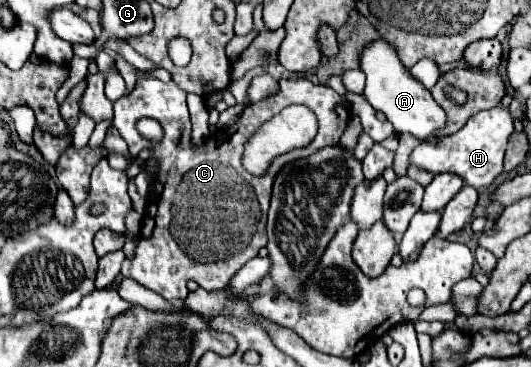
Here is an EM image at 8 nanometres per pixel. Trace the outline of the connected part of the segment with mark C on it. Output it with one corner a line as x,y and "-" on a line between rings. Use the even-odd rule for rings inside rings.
142,78
128,96
114,102
114,126
118,126
122,138
140,146
138,150
152,150
150,158
158,162
146,212
142,216
142,238
136,248
136,258
122,262
124,276
134,278
166,300
182,300
188,294
188,280
196,280
204,290
226,288
236,270
266,246
266,212
274,176
284,164
312,154
322,146
336,144
350,118
350,110
330,86
312,84
306,78
278,80
278,84
280,90
276,94
248,106
234,126
212,132
216,136
210,136
200,148
194,148
190,142
192,123
186,102
188,94
174,80
166,84
154,78
-
290,104
312,108
320,124
316,138
306,148
276,156
266,174
254,176
246,172
242,166
246,142
266,120
-
142,116
160,120
166,132
160,144
144,140
136,132
134,124

